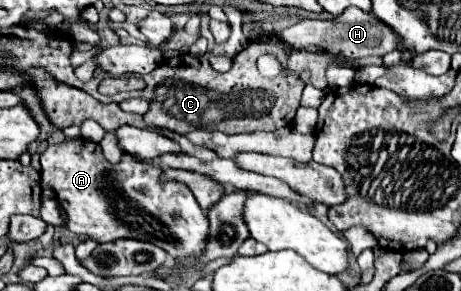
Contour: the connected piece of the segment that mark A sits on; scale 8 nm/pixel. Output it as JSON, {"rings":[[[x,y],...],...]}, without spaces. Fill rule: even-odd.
{"rings":[[[83,138],[47,146],[47,150],[41,154],[41,182],[49,184],[55,190],[59,206],[69,216],[67,228],[71,232],[91,236],[97,242],[111,242],[117,238],[145,240],[163,248],[171,258],[179,262],[189,256],[199,258],[201,254],[205,254],[205,246],[209,240],[209,220],[187,186],[183,186],[181,182],[159,182],[159,174],[159,164],[139,160],[131,154],[123,154],[119,164],[111,164],[105,160],[99,144]]]}

